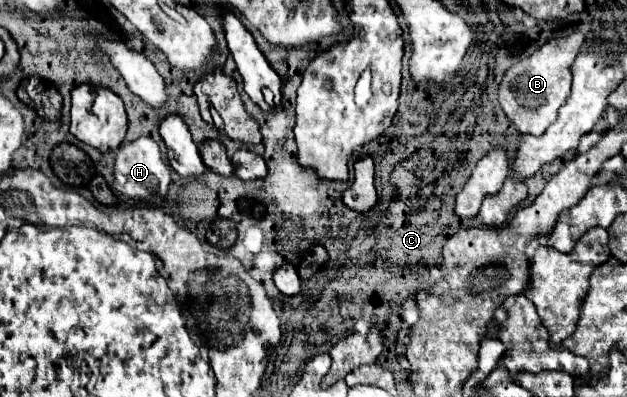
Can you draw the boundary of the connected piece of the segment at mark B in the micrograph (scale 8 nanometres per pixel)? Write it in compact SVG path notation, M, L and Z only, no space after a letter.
M576 32L566 38L548 40L530 58L514 64L504 74L498 90L498 100L506 116L516 124L522 134L542 136L544 130L556 120L556 112L566 102L572 86L572 64L584 44L584 34Z

